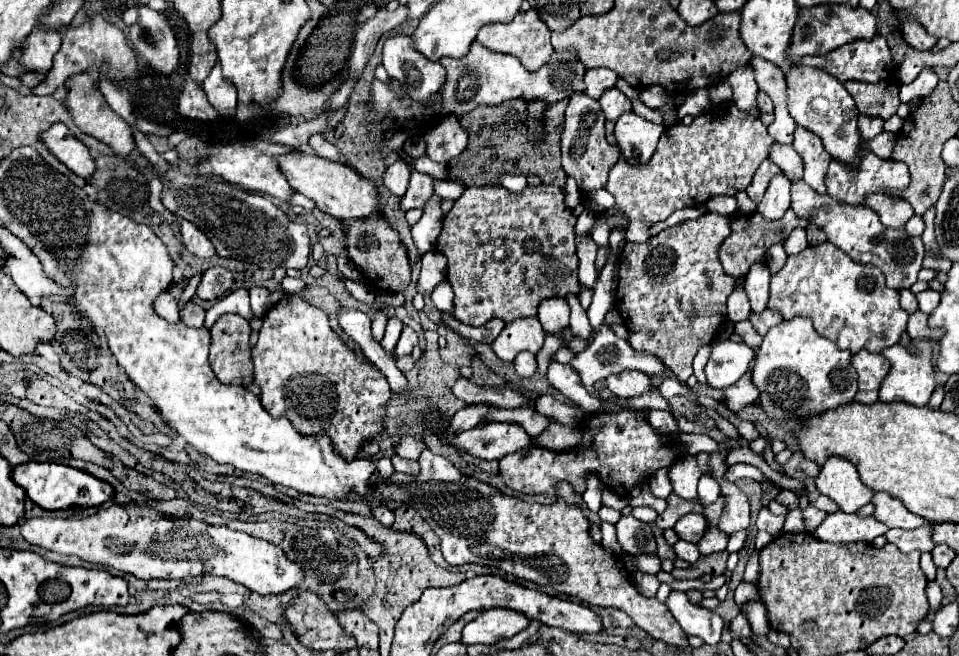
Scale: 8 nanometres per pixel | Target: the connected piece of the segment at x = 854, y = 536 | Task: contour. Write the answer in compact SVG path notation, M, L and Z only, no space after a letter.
M836 511L826 515L824 523L814 531L814 535L830 543L852 543L852 541L872 543L886 531L888 527L874 515L862 517L862 515L844 515L842 511Z

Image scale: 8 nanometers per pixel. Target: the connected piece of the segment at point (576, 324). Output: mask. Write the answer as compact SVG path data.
M568 295L566 297L570 309L572 309L572 315L570 315L570 331L574 337L580 337L580 339L590 339L592 335L592 325L586 317L586 311L582 309L580 301L576 295Z

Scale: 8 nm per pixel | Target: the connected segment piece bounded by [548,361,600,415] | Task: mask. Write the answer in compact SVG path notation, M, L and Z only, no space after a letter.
M550 361L548 383L552 387L558 387L558 391L566 395L572 403L576 403L586 415L594 415L600 411L600 399L584 389L580 377L576 375L576 371L572 371L572 367L562 365L558 361Z

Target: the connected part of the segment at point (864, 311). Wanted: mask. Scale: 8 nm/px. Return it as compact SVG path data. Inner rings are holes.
M828 241L816 247L808 247L800 255L788 257L784 269L772 277L768 307L780 311L784 319L792 319L798 315L810 317L820 335L838 343L840 349L848 349L852 353L860 349L880 353L884 347L896 345L900 341L900 335L906 331L908 321L908 313L900 307L900 291L890 289L886 285L884 273L874 265L852 261L844 251L840 251L836 245Z

